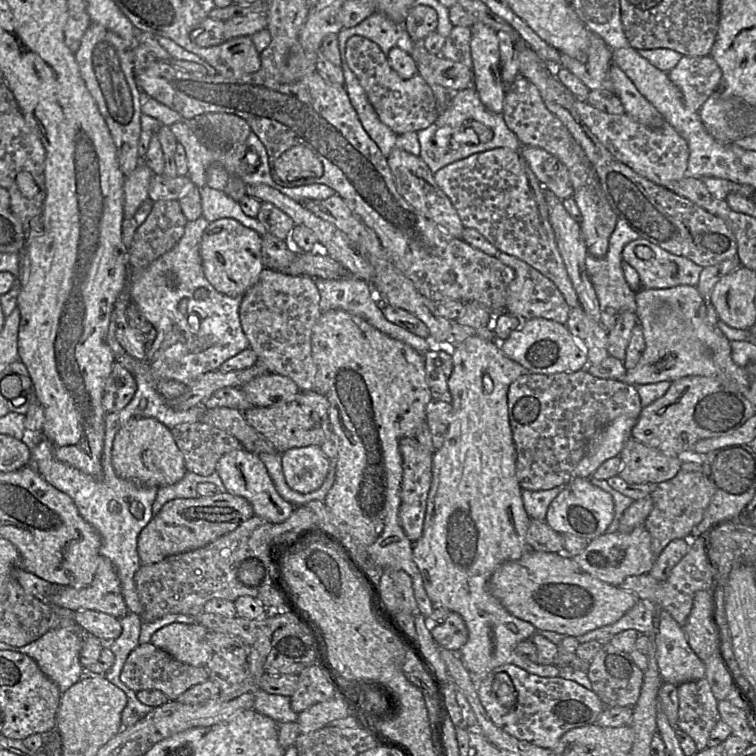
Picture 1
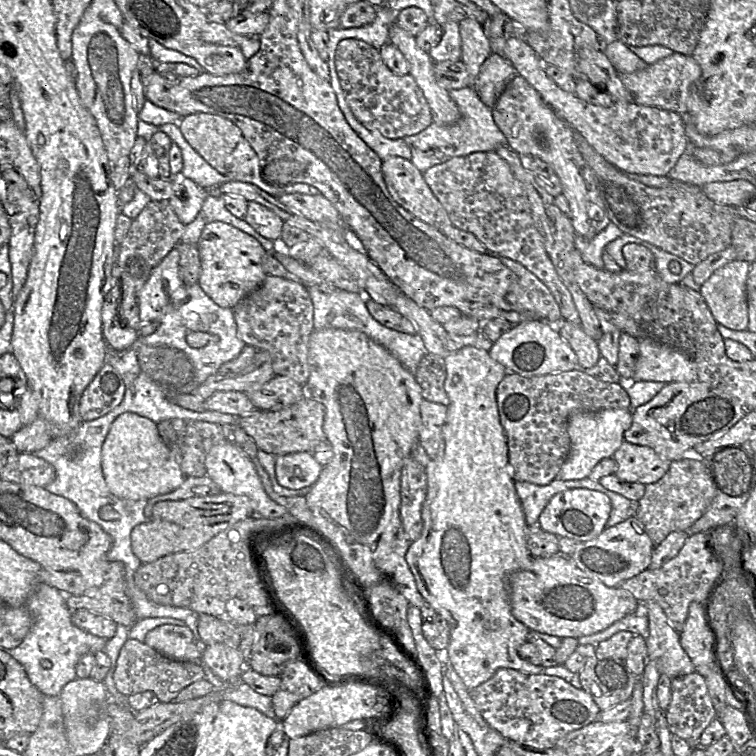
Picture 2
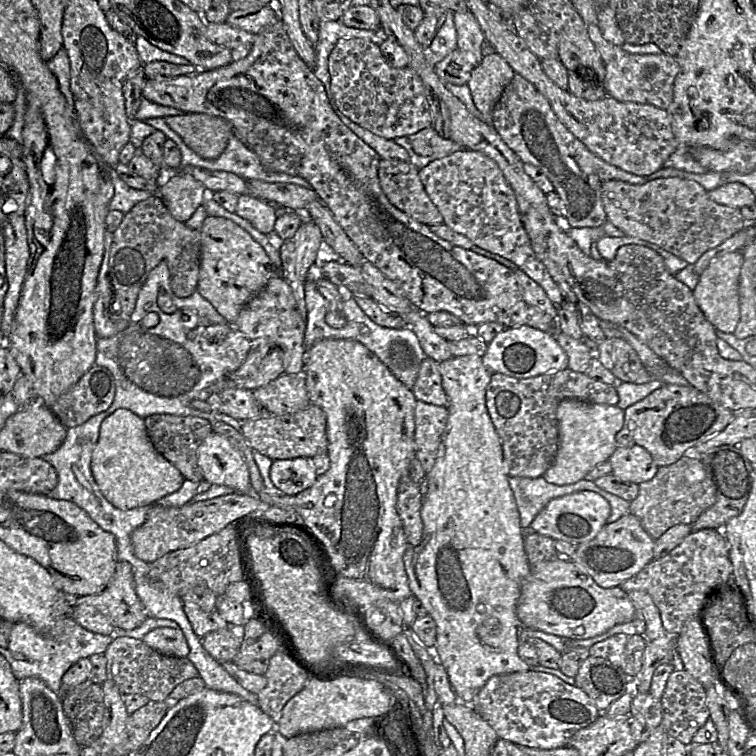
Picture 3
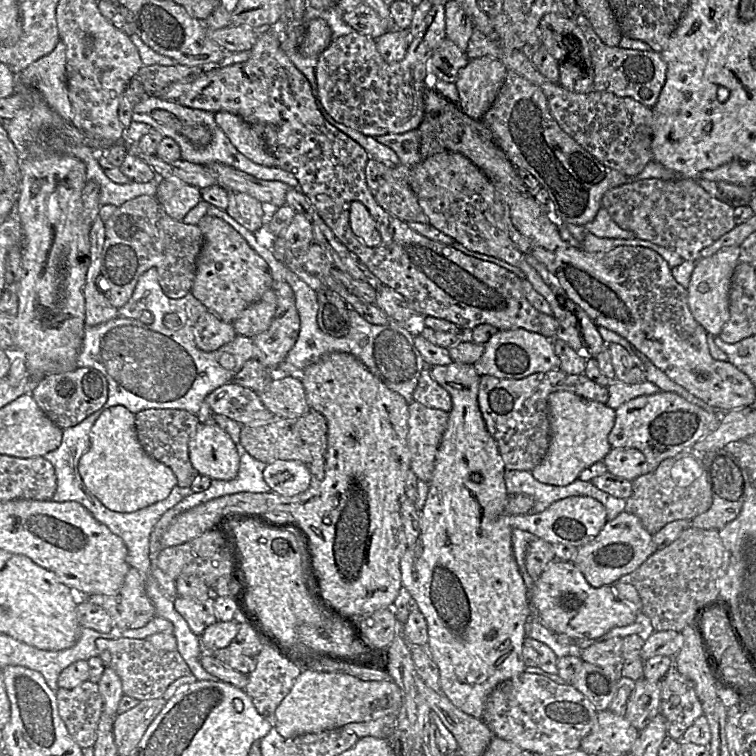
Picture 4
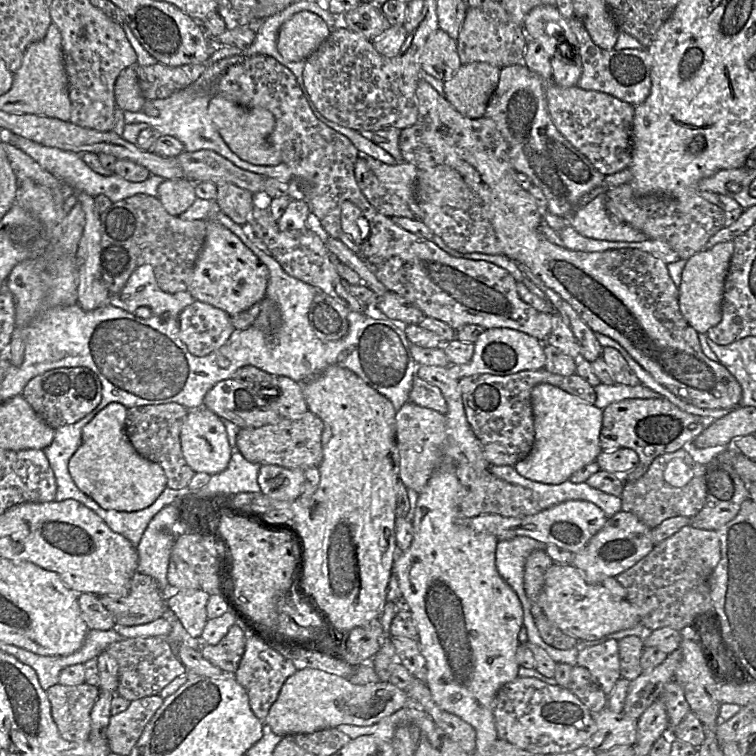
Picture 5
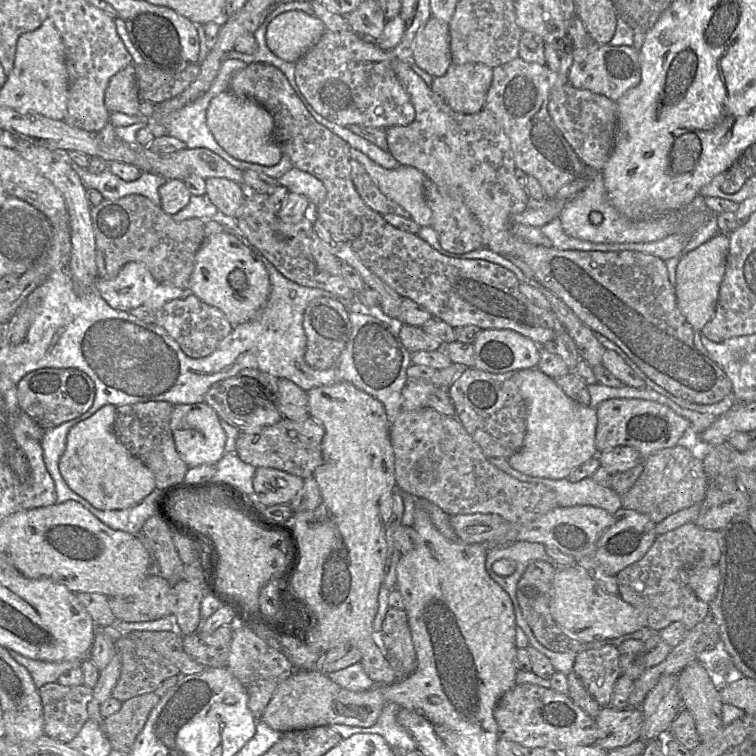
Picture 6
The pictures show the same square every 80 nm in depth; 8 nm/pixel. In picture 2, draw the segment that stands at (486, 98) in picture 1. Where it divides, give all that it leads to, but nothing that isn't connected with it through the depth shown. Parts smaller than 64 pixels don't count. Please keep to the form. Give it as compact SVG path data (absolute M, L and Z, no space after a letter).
M467 18L459 22L462 61L473 80L478 76L484 61L493 53L490 39L475 19Z

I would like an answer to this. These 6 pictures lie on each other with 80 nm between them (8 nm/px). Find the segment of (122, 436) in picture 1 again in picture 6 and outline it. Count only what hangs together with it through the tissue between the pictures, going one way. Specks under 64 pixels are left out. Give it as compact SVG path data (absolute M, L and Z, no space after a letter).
M105 405L89 418L73 426L59 460L59 471L76 494L99 510L132 507L156 489L153 472L117 439L113 432L117 407Z

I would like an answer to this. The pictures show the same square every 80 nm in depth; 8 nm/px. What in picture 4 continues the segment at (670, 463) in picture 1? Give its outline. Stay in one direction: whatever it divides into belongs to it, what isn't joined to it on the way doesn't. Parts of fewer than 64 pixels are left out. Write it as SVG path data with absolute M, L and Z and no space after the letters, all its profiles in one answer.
M612 448L602 461L609 473L629 481L650 472L645 455L636 448Z

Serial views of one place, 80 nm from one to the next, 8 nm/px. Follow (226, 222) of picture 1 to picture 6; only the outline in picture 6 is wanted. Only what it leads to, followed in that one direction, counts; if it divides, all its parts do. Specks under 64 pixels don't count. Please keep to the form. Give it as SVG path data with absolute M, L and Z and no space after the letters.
M223 231L207 239L198 250L188 290L204 303L221 310L236 326L260 314L270 293L270 278L261 256L238 235Z

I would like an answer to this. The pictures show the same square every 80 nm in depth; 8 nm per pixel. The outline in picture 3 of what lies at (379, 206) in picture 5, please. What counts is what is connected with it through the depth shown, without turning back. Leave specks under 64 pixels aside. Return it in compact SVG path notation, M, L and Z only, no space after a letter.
M380 158L378 178L387 199L396 208L420 223L444 224L442 214L425 191L419 169L409 161Z

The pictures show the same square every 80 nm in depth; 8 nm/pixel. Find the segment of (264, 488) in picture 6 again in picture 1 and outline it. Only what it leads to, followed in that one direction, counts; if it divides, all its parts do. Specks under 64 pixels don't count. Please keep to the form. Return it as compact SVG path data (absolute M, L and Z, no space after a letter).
M307 446L281 453L281 465L288 486L296 492L307 494L323 484L330 460L320 446Z

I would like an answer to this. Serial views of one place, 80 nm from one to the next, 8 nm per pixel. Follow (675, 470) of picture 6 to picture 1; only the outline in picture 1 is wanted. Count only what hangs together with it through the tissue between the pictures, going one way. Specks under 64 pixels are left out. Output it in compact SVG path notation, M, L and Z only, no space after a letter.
M683 461L672 479L654 485L650 496L653 508L644 526L651 537L653 554L657 557L672 540L683 538L691 541L691 530L703 519L713 497L713 484L705 475L701 462Z

